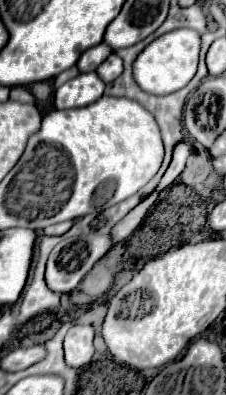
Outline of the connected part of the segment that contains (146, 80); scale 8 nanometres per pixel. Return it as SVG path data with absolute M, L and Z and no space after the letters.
M178 28L172 32L162 34L160 38L152 40L136 58L134 62L134 80L138 86L150 94L162 96L172 94L184 88L196 74L200 54L200 34L190 28Z

